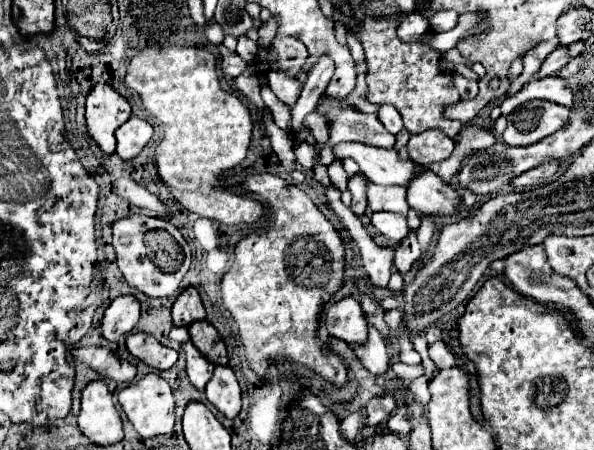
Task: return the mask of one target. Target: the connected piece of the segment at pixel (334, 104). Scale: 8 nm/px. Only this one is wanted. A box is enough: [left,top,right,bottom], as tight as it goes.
[316,96,394,164]

